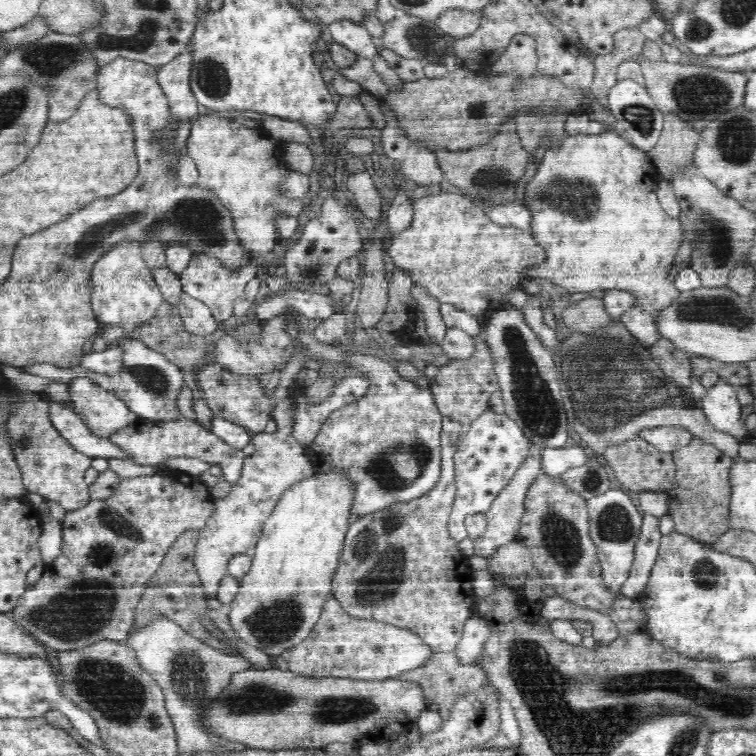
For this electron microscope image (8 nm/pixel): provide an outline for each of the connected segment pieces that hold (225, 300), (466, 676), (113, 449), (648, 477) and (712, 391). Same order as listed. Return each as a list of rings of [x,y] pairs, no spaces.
[[[200,254],[190,260],[188,268],[180,274],[179,280],[184,294],[202,301],[211,309],[216,321],[228,325],[234,313],[235,300],[240,298],[248,282],[255,277],[257,277],[257,266],[254,265],[254,262],[248,262],[240,270],[229,270],[218,258]]]
[[[435,653],[427,664],[418,669],[402,673],[398,679],[418,683],[423,690],[425,702],[430,710],[435,710],[444,718],[448,716],[450,707],[457,701],[458,695],[464,695],[467,691],[484,687],[488,682],[484,668],[481,664],[462,664],[458,661],[456,653]]]
[[[49,401],[49,419],[72,447],[92,458],[130,458],[127,451],[110,439],[94,434],[69,406]]]
[[[636,435],[623,443],[612,443],[602,454],[604,463],[611,466],[616,480],[627,492],[668,492],[675,486],[676,465],[672,453],[660,452],[652,443]]]
[[[721,379],[718,385],[707,390],[706,397],[701,400],[700,405],[716,430],[731,434],[742,443],[748,431],[740,420],[742,406],[736,398],[735,388]]]

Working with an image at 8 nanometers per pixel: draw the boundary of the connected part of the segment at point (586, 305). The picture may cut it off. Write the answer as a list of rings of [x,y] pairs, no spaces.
[[[597,297],[568,302],[562,312],[562,322],[566,327],[584,333],[591,333],[609,326],[610,319],[612,317],[606,313],[602,299]]]

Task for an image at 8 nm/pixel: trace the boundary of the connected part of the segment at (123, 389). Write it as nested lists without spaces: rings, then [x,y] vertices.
[[[126,337],[120,345],[123,350],[123,362],[121,369],[115,376],[94,373],[80,367],[80,365],[61,367],[42,363],[26,366],[24,369],[28,371],[28,374],[49,378],[49,380],[66,385],[69,385],[69,382],[75,378],[89,378],[101,389],[113,393],[138,417],[149,418],[153,421],[171,421],[182,417],[178,405],[176,405],[176,398],[185,384],[184,378],[182,378],[182,369],[178,368],[176,363],[170,362],[159,351],[148,348],[139,340]]]

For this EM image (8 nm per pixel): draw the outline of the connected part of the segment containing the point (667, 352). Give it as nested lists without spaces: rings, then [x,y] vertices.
[[[660,337],[660,340],[650,346],[649,353],[660,365],[662,372],[673,382],[679,383],[681,386],[691,386],[692,365],[687,352],[678,350],[667,338]]]

